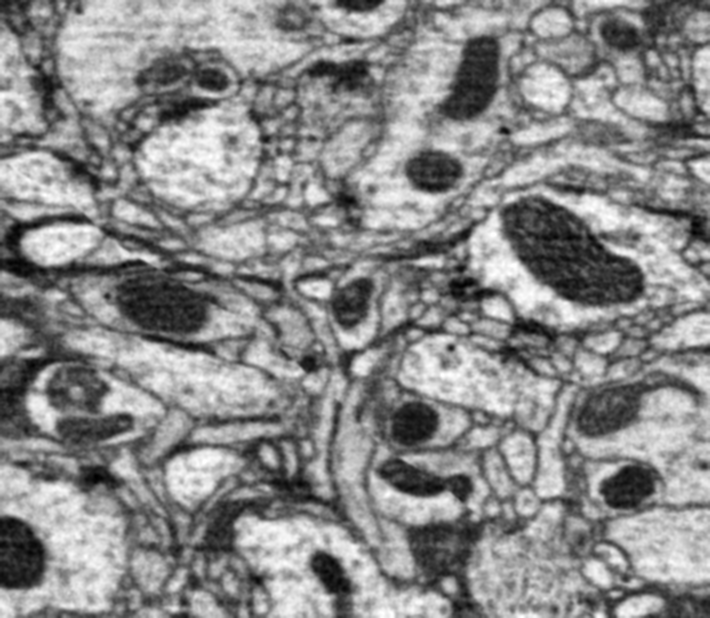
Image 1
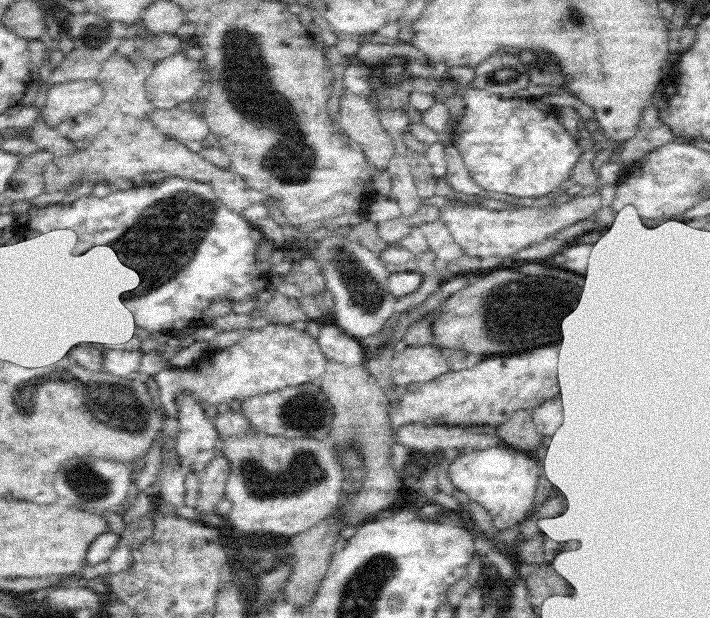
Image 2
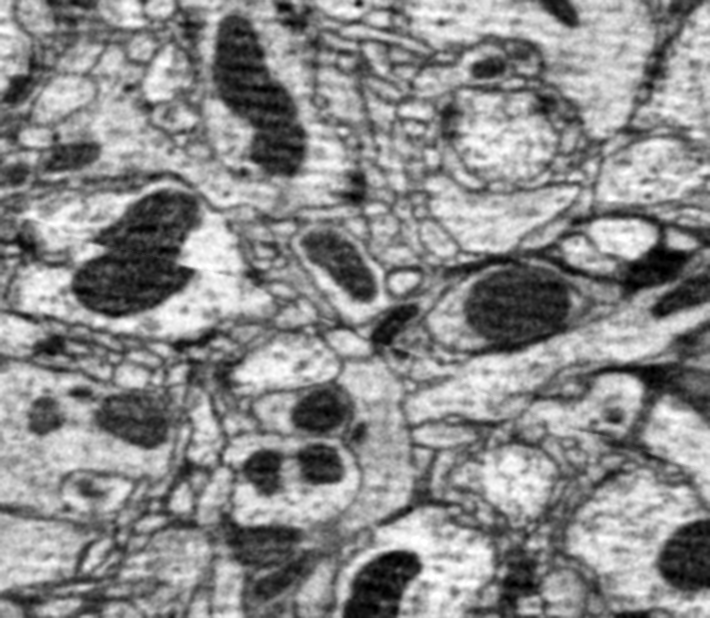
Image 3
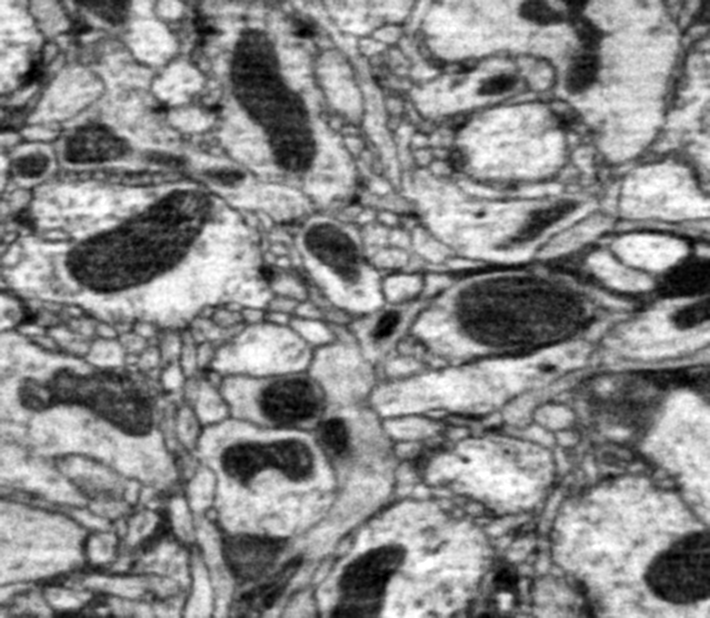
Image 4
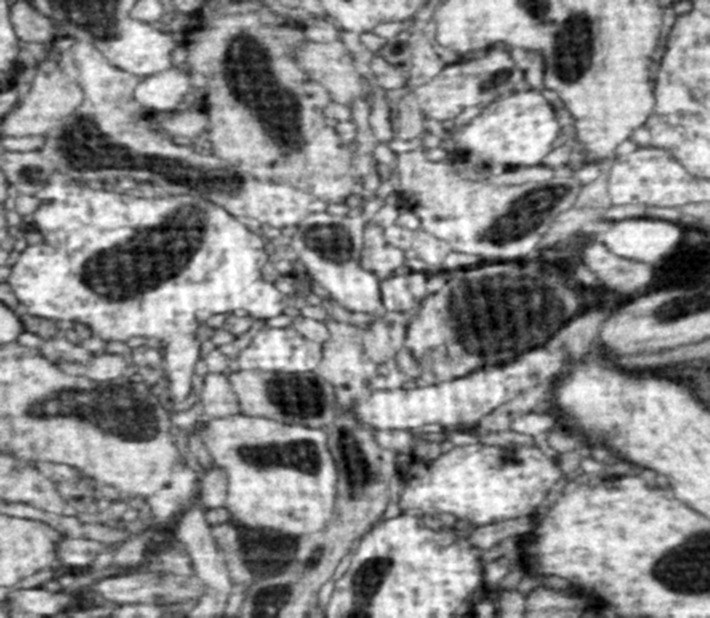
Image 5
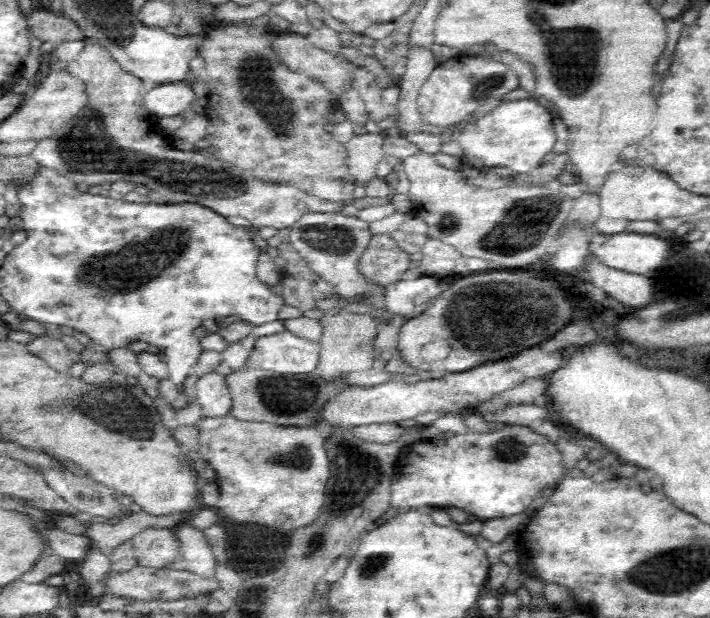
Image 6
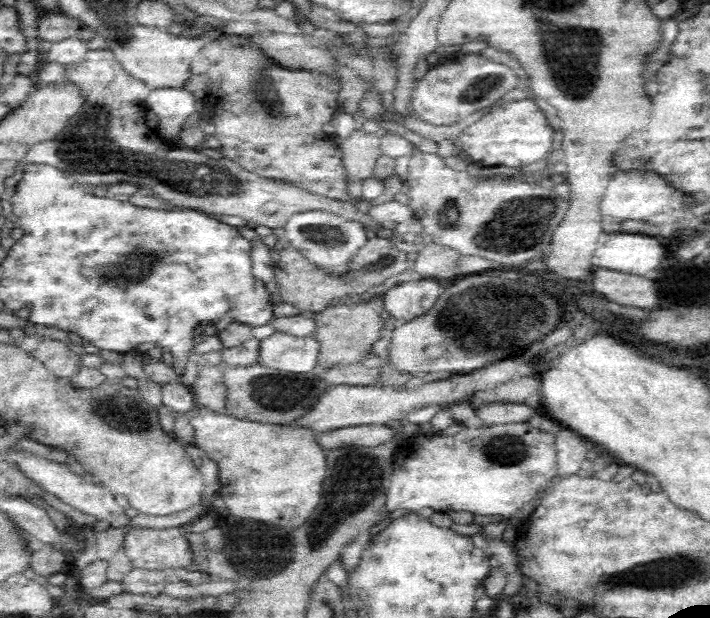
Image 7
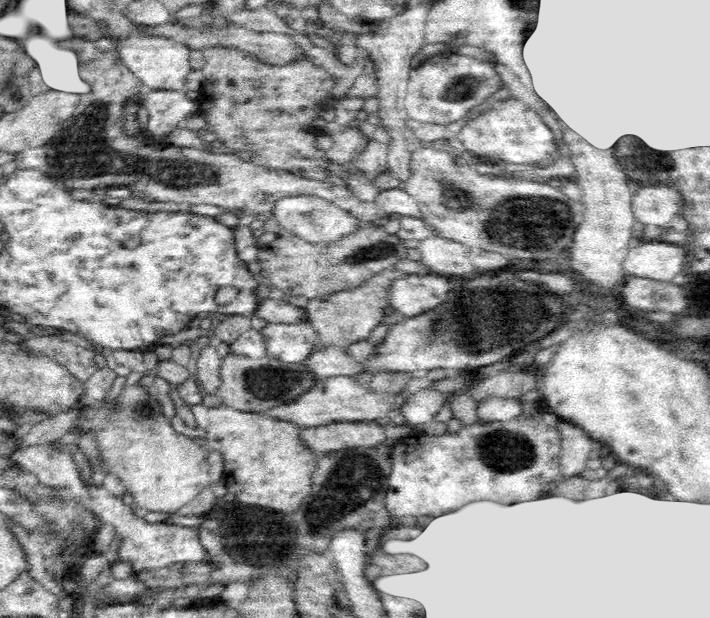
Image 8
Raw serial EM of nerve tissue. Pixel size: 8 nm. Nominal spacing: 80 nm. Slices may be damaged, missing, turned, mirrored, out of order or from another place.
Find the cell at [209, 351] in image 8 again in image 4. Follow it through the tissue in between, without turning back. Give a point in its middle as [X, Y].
[208, 406]

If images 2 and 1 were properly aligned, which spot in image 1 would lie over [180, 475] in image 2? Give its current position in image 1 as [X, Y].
[538, 482]

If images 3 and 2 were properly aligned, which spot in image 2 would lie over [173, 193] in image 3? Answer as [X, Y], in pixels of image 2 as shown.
[189, 197]

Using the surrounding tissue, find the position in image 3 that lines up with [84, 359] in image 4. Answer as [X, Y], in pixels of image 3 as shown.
[104, 384]

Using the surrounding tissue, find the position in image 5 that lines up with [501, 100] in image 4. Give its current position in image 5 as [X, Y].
[503, 91]

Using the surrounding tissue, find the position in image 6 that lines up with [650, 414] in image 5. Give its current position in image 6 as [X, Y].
[662, 411]

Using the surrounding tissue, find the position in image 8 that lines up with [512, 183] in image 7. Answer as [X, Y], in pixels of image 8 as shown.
[521, 182]

